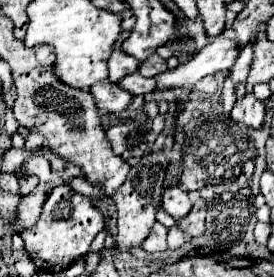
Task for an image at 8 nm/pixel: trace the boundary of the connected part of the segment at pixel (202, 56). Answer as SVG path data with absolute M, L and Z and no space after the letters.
M218 37L210 45L206 45L192 61L178 65L172 71L160 73L156 77L158 91L166 89L190 89L206 75L214 75L218 71L230 71L240 55L240 41L236 37Z

